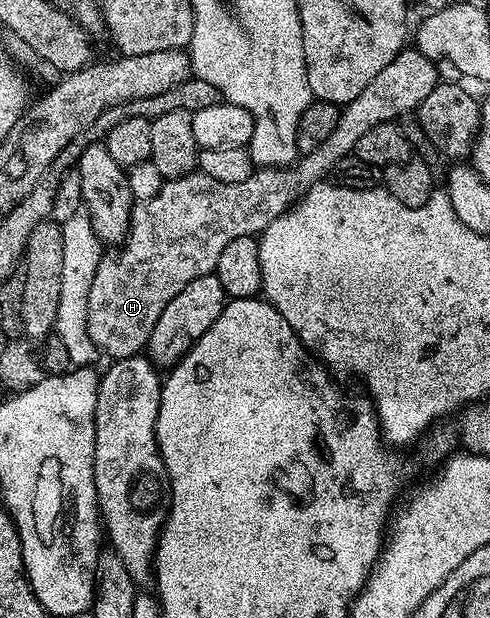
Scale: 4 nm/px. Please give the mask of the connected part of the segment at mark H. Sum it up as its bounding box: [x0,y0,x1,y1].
[87,49,440,360]

